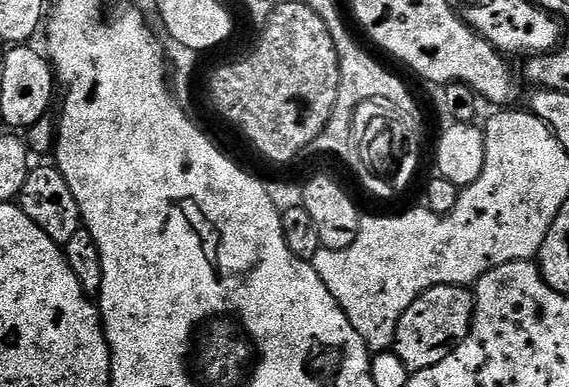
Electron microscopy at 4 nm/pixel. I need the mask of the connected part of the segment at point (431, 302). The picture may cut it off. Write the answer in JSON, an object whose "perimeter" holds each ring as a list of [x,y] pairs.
{"perimeter":[[[441,285],[421,293],[404,311],[394,332],[392,352],[410,371],[427,369],[444,359],[468,335],[474,318],[474,295],[469,288],[460,285]]]}

